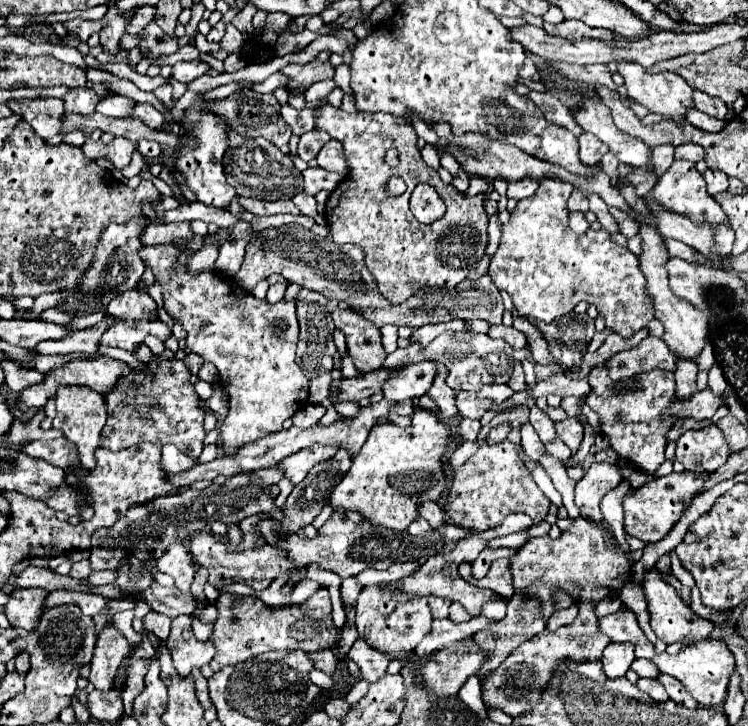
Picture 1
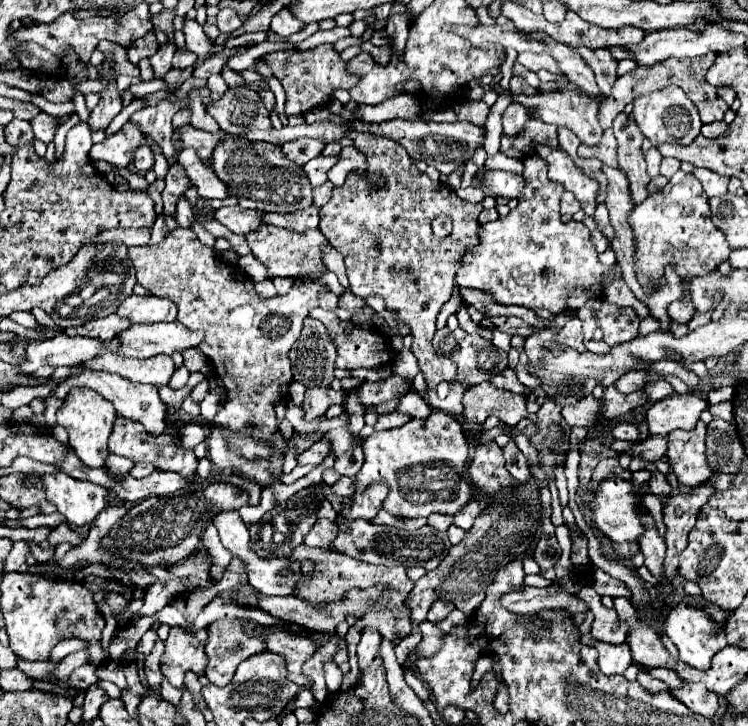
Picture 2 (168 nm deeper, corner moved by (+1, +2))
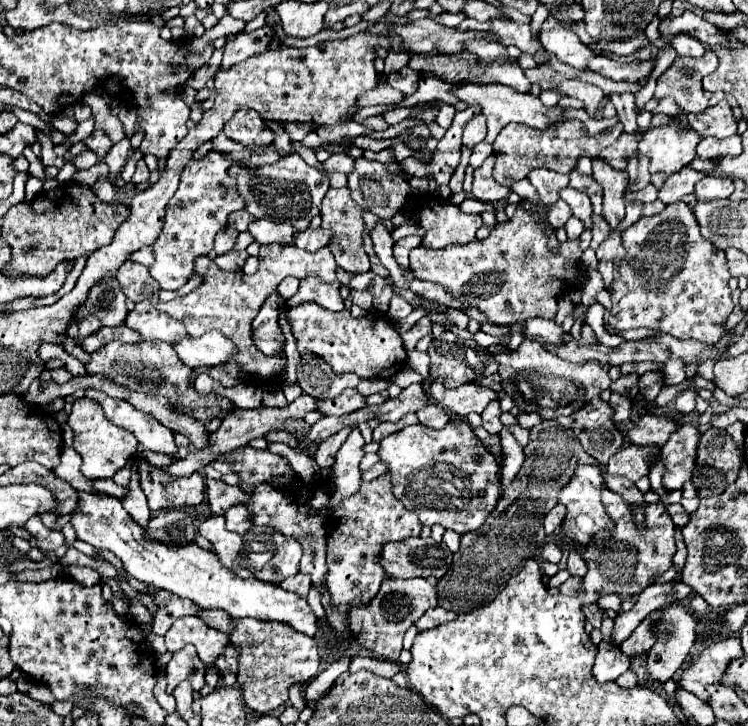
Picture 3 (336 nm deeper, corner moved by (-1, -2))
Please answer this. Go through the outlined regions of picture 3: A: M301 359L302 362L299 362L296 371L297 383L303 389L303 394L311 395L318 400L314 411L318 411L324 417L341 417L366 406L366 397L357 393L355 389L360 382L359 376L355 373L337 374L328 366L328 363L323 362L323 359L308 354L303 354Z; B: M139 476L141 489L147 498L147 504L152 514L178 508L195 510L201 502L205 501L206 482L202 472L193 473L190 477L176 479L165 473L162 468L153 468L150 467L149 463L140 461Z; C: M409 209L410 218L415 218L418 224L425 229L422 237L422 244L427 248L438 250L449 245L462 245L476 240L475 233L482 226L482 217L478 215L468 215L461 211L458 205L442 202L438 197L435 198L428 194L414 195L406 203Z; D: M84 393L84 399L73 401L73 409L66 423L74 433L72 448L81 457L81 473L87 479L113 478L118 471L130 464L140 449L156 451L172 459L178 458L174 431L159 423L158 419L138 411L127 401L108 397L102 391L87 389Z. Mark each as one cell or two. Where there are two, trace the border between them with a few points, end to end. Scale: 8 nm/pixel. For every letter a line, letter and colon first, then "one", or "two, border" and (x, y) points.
A: two, border (354, 388), (347, 387), (333, 398), (320, 398), (318, 400)
B: one
C: one
D: two, border (86, 397), (92, 398), (102, 408), (105, 416), (113, 423), (128, 430), (141, 448)

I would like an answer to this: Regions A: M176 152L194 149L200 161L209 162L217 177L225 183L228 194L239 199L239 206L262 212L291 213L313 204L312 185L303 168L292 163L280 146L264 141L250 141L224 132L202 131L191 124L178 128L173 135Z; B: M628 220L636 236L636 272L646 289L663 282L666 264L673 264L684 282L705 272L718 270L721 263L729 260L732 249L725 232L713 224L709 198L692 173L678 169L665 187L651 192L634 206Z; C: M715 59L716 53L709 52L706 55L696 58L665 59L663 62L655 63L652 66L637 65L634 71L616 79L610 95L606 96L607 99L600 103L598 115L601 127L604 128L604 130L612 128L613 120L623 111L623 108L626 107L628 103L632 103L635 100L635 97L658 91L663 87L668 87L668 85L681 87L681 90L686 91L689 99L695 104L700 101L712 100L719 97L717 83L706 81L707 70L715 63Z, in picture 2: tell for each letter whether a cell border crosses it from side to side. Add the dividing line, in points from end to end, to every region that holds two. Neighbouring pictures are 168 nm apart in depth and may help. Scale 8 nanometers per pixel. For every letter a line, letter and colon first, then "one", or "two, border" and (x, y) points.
A: two, border (227, 134), (213, 148), (209, 161)
B: one
C: one

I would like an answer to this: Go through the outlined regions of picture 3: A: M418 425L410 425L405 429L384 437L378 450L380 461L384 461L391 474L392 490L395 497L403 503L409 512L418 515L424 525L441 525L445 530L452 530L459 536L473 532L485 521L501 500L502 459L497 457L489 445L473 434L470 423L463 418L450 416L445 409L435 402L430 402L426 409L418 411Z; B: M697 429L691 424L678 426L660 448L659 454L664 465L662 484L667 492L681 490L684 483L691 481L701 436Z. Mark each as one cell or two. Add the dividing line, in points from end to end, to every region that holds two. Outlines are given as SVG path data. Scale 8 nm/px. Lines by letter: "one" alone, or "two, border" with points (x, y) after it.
A: two, border (451, 417), (441, 429), (419, 424)
B: one

